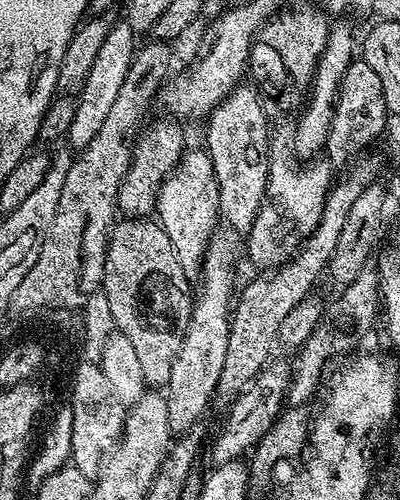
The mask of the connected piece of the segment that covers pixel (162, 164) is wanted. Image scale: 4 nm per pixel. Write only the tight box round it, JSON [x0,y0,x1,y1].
[117,121,187,219]

